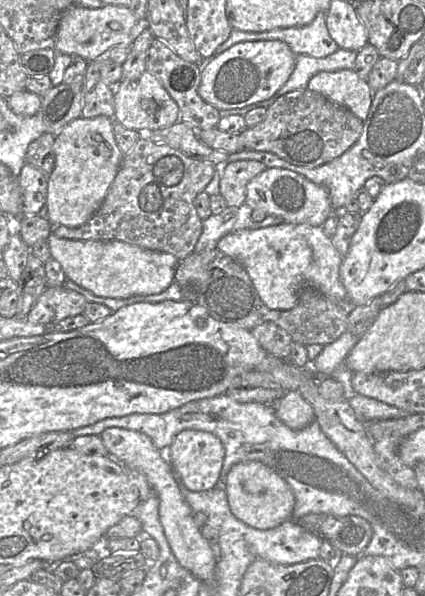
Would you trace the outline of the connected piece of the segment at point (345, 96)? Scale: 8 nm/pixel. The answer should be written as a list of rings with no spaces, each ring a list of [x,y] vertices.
[[[353,69],[319,72],[310,78],[307,90],[346,107],[362,121],[368,116],[373,92],[367,81],[361,79]]]

